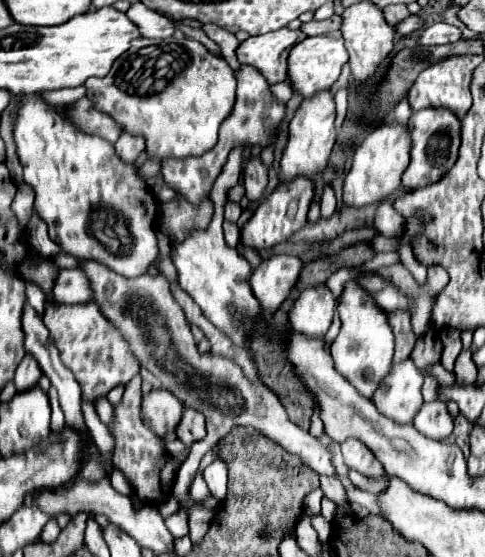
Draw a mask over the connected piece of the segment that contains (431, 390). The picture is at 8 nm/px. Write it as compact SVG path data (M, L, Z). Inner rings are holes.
M425 378L425 384L423 384L423 398L425 398L425 402L433 402L435 398L437 398L437 382L433 380L433 378Z

